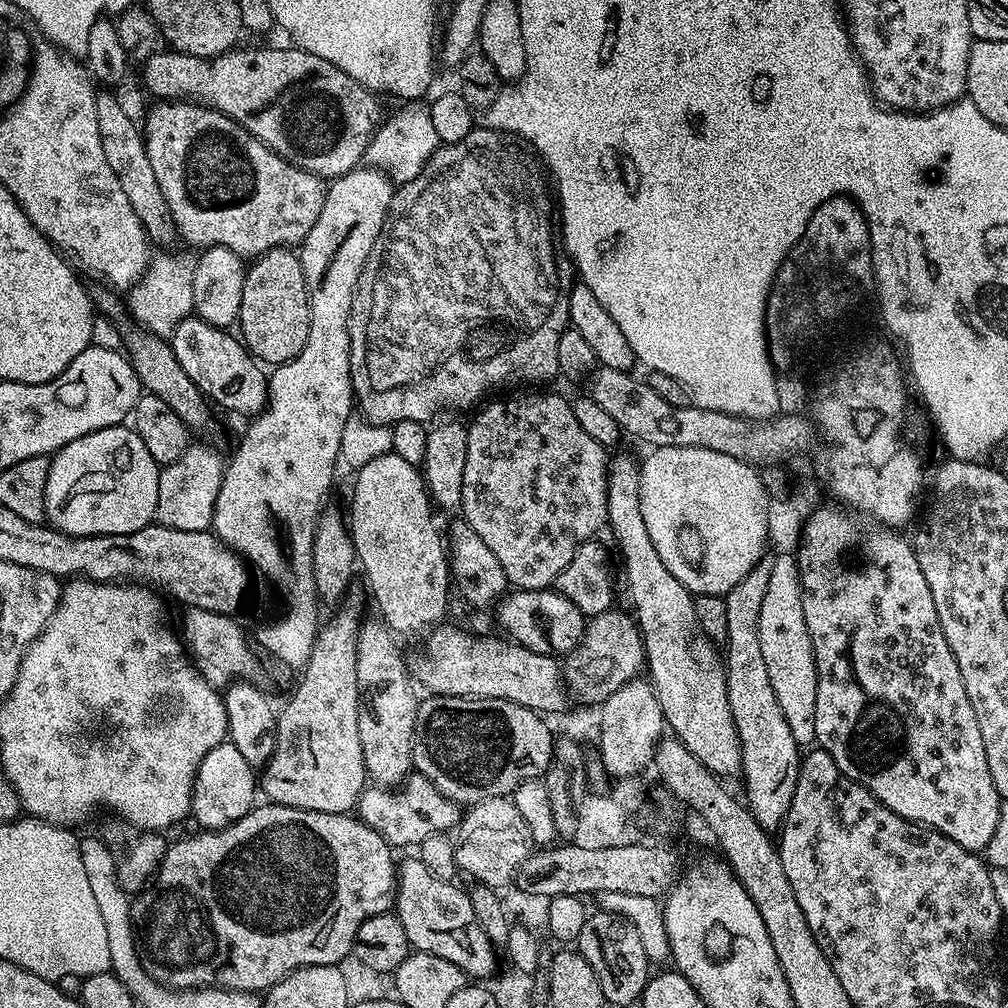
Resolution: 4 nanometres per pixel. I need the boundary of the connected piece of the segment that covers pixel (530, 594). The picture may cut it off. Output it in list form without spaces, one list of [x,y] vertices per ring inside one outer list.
[[[551,587],[509,591],[500,601],[498,611],[500,624],[504,627],[503,635],[531,652],[563,658],[579,646],[584,636],[585,616],[574,602]]]

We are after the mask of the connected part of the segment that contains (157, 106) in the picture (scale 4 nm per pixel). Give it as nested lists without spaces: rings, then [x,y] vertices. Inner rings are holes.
[[[156,102],[153,105],[153,108],[148,112],[148,121],[142,124],[145,153],[149,156],[150,167],[154,170],[154,175],[158,180],[158,189],[162,190],[166,205],[169,206],[170,217],[173,218],[176,227],[176,235],[181,241],[184,239],[190,247],[196,248],[195,250],[206,248],[234,250],[234,254],[238,254],[242,258],[255,258],[266,254],[272,248],[303,245],[306,234],[310,234],[314,222],[318,222],[318,214],[322,214],[326,184],[321,177],[310,174],[301,168],[295,168],[278,154],[274,154],[274,150],[267,148],[261,140],[254,138],[254,134],[247,132],[238,122],[234,122],[226,114],[215,112],[213,108],[203,108],[200,104],[191,102]]]

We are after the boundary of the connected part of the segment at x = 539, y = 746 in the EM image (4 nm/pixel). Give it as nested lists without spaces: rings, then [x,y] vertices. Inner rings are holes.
[[[434,696],[421,699],[414,726],[412,768],[434,782],[436,789],[457,806],[471,806],[486,798],[511,797],[522,782],[543,777],[550,766],[554,733],[541,713],[505,700],[477,700],[474,696]]]

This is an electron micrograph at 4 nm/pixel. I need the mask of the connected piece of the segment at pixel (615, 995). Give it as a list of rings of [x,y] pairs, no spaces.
[[[593,911],[586,926],[582,926],[578,951],[586,958],[586,962],[590,962],[590,970],[594,970],[598,986],[602,986],[602,994],[606,994],[610,1003],[614,1006],[635,1005],[639,1001],[650,979],[650,961],[646,958],[646,950],[642,950],[638,930],[634,930],[629,920],[609,912]]]

